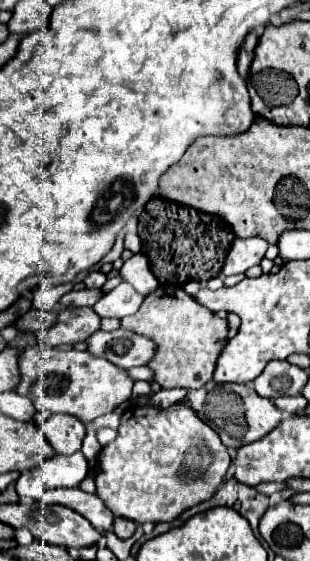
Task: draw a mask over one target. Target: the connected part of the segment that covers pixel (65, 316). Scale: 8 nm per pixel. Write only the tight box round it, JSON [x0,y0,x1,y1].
[41,308,101,346]

